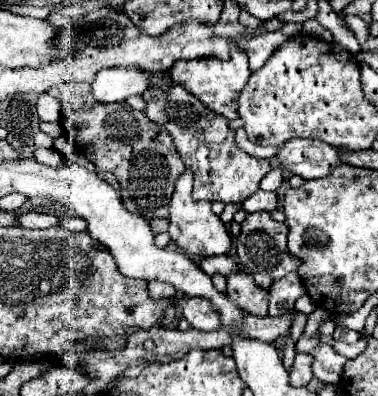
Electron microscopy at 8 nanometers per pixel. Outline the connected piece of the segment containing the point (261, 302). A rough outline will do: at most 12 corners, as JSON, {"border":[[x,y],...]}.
{"border":[[246,272],[228,276],[226,296],[248,314],[268,314],[268,290]]}

